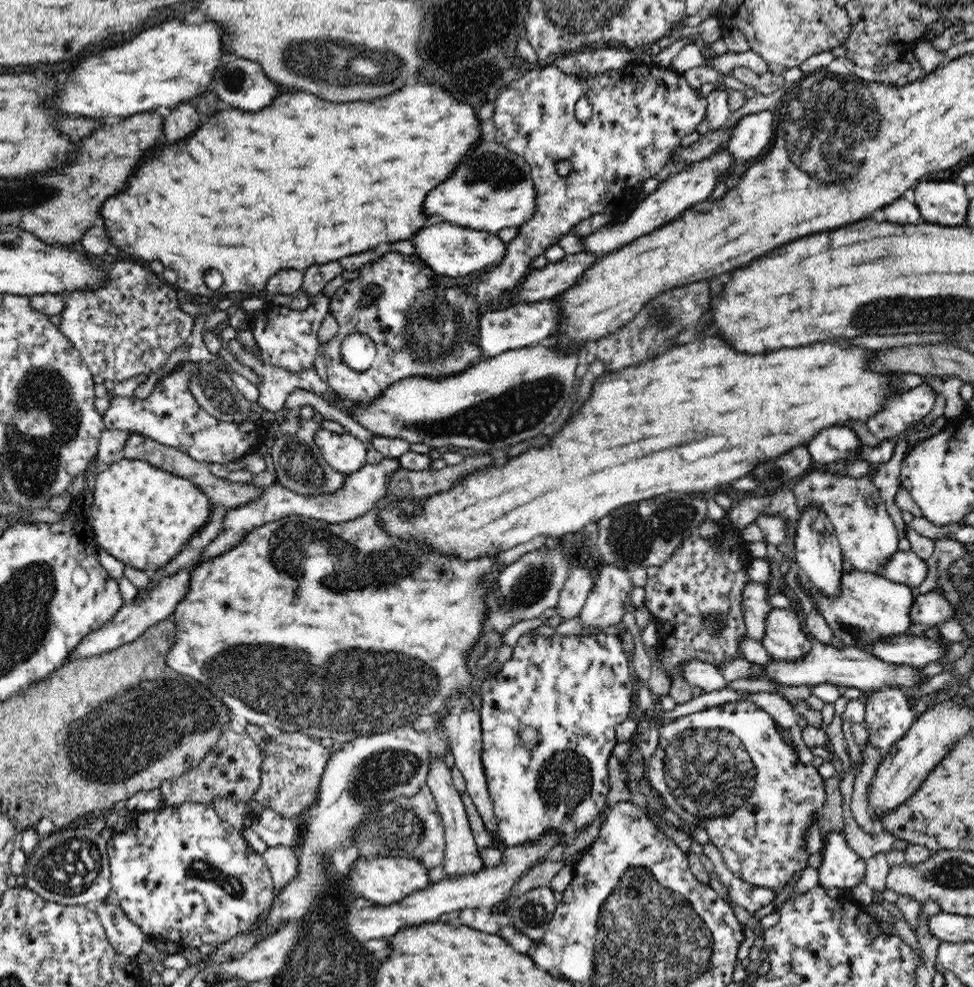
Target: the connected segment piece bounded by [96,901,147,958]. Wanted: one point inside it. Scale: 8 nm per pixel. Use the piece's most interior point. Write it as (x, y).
(126, 938)

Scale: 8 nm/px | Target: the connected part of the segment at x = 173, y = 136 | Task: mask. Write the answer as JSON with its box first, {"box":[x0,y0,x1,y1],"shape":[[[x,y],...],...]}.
{"box":[163,102,200,142],"shape":[[[190,102],[177,104],[174,108],[163,111],[163,114],[168,114],[163,118],[164,136],[168,142],[182,140],[188,132],[200,126],[200,118]]]}

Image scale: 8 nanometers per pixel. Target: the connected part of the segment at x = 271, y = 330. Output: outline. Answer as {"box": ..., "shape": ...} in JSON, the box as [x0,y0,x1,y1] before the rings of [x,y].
{"box":[252,291,330,372],"shape":[[[323,291],[311,295],[310,304],[304,310],[294,310],[289,306],[268,304],[253,320],[252,336],[258,345],[258,352],[252,352],[264,364],[283,368],[288,372],[302,372],[312,368],[318,350],[318,331],[322,320],[330,313],[330,300]]]}

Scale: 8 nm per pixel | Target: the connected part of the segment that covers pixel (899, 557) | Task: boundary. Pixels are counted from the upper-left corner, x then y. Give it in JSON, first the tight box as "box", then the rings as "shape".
{"box":[879,551,928,588],"shape":[[[896,551],[879,570],[886,580],[905,584],[910,588],[919,587],[926,578],[928,567],[914,551]]]}

